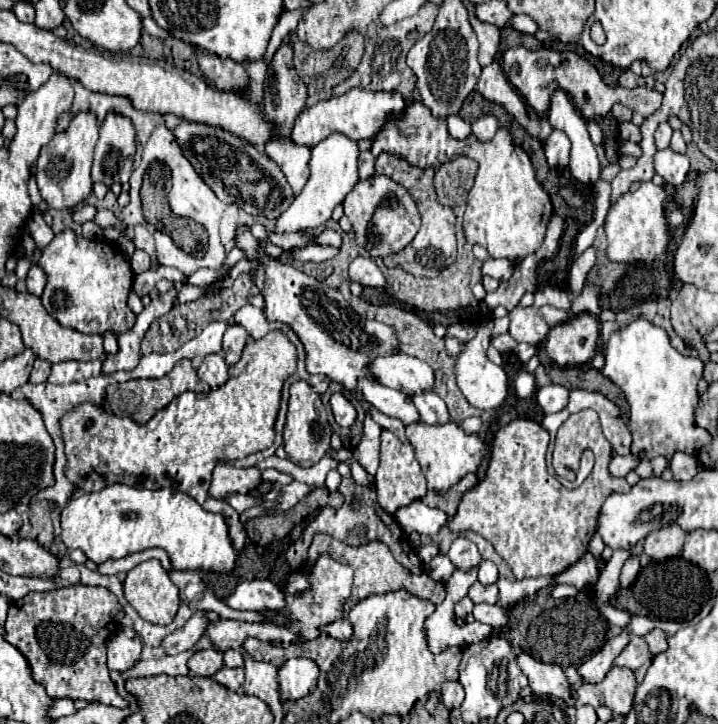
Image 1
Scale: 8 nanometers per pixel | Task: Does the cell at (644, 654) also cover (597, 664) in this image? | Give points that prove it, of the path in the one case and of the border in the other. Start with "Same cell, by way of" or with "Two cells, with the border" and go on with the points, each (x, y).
Two cells, with the border (613, 665), (616, 657), (622, 653), (630, 642), (632, 634)

